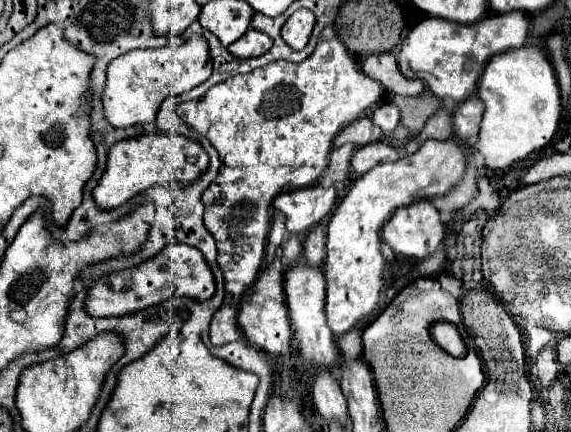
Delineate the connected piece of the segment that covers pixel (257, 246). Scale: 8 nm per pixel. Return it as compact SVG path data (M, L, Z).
M324 28L316 44L316 50L312 52L312 56L308 56L308 60L300 64L272 62L264 68L234 76L228 82L212 86L200 100L182 102L178 106L178 116L182 116L182 120L192 130L210 140L210 144L218 150L222 162L218 176L202 196L202 202L206 206L204 226L216 238L218 244L216 260L226 280L224 304L218 308L210 324L210 342L214 346L224 346L240 338L240 328L236 322L240 298L246 292L246 288L250 288L256 282L260 272L270 228L272 198L286 190L292 190L294 186L310 188L318 184L322 172L328 168L332 138L344 126L352 124L370 108L374 108L382 96L384 96L382 84L360 72L344 44L336 38L334 30Z

